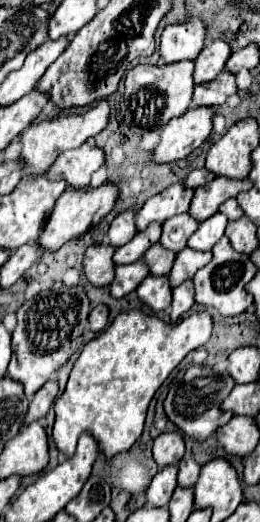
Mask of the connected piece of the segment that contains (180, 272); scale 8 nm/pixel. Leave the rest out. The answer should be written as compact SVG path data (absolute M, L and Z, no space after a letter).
M184 248L176 260L174 260L174 266L168 274L168 280L170 280L170 288L176 288L180 286L184 280L192 278L196 274L196 270L200 270L202 266L206 266L210 262L212 254L210 252L196 252L192 248Z

